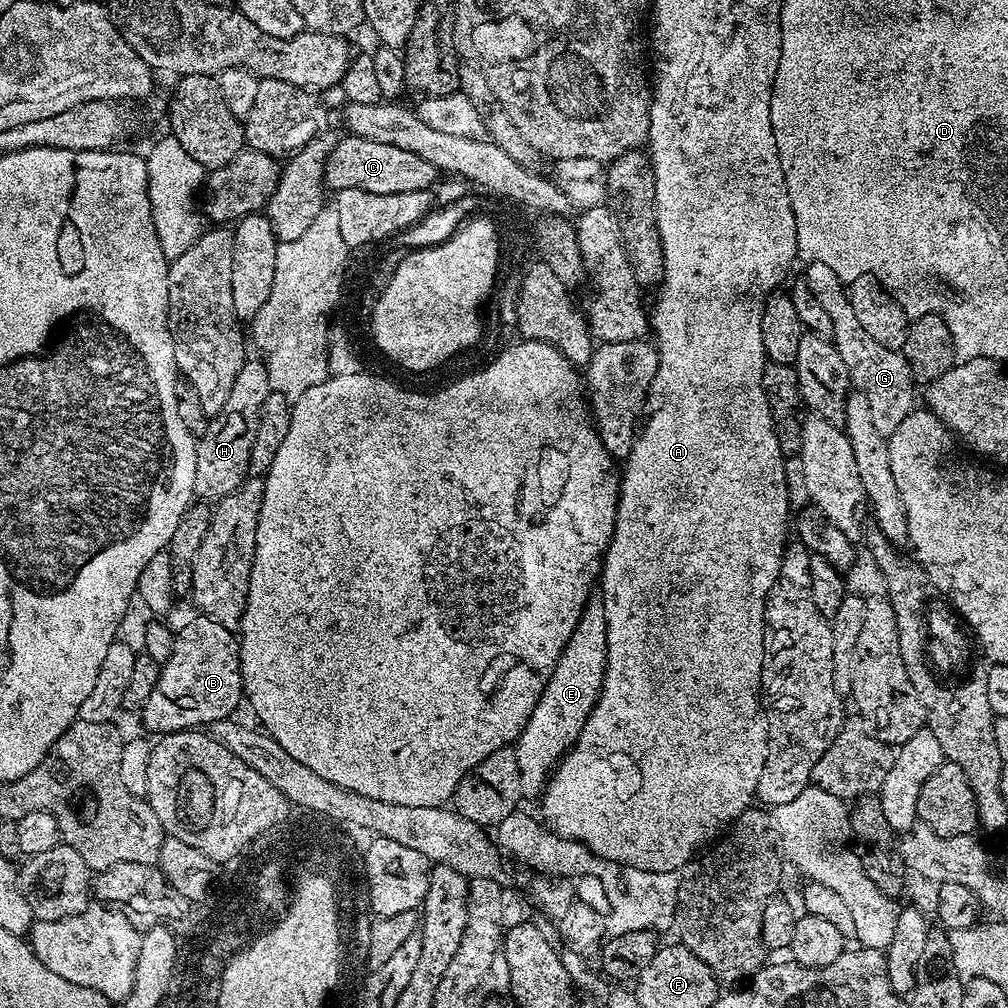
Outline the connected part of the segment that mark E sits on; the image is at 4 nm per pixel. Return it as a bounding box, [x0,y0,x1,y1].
[514,594,606,797]

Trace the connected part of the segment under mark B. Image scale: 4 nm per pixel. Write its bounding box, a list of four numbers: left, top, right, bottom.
[138,614,244,734]

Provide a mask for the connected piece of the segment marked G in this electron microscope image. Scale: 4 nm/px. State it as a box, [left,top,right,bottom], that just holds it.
[802,262,918,436]

